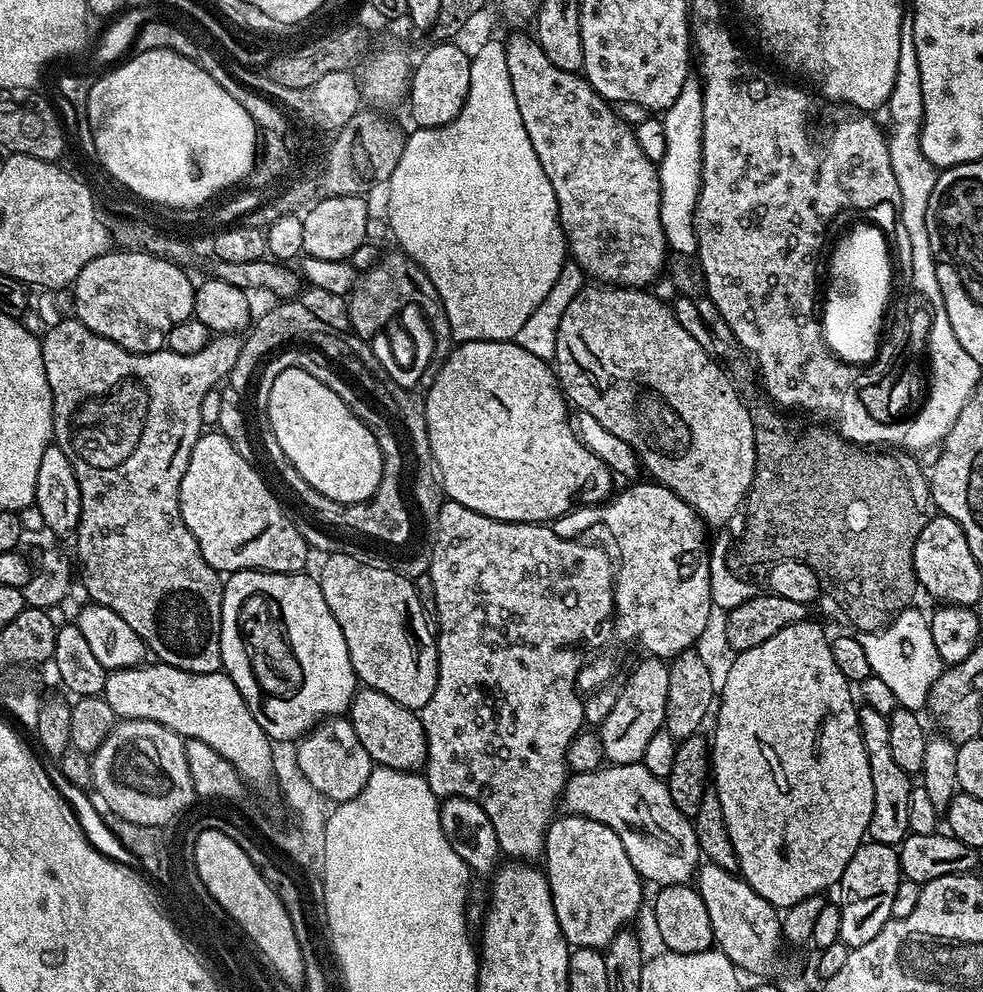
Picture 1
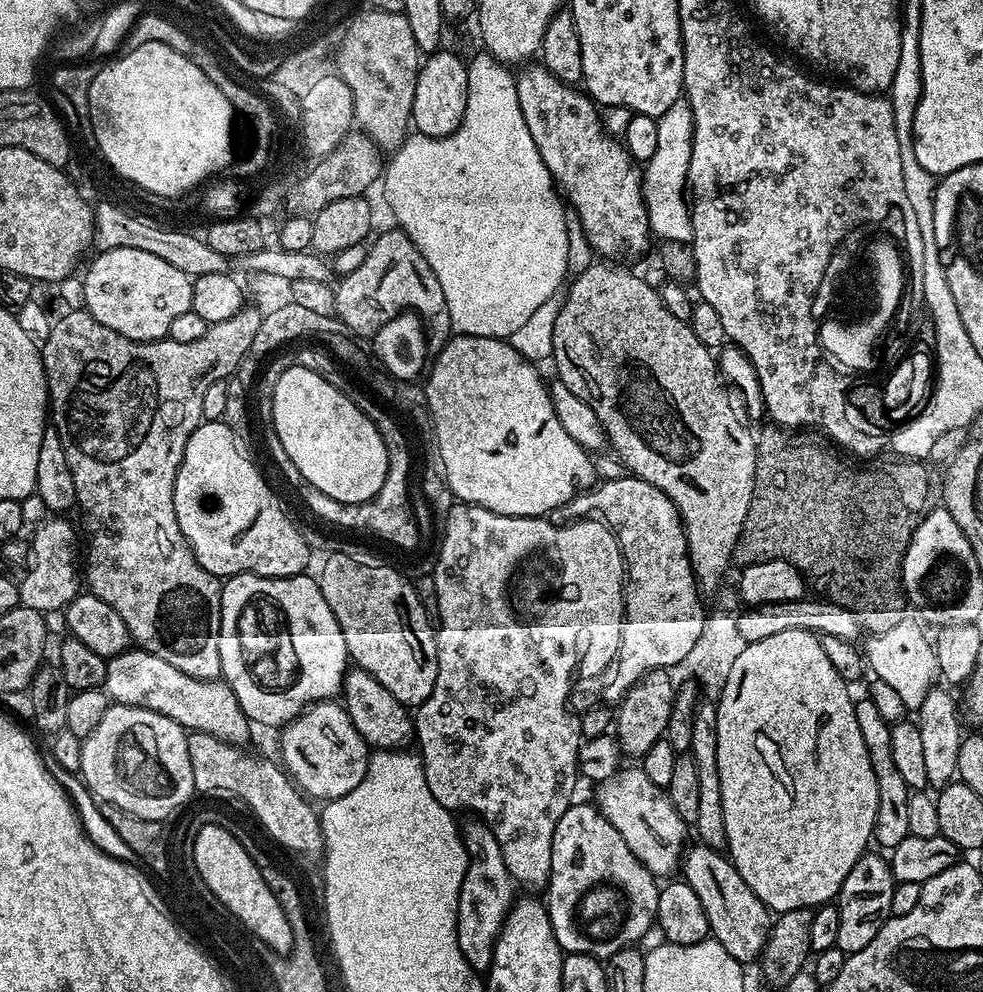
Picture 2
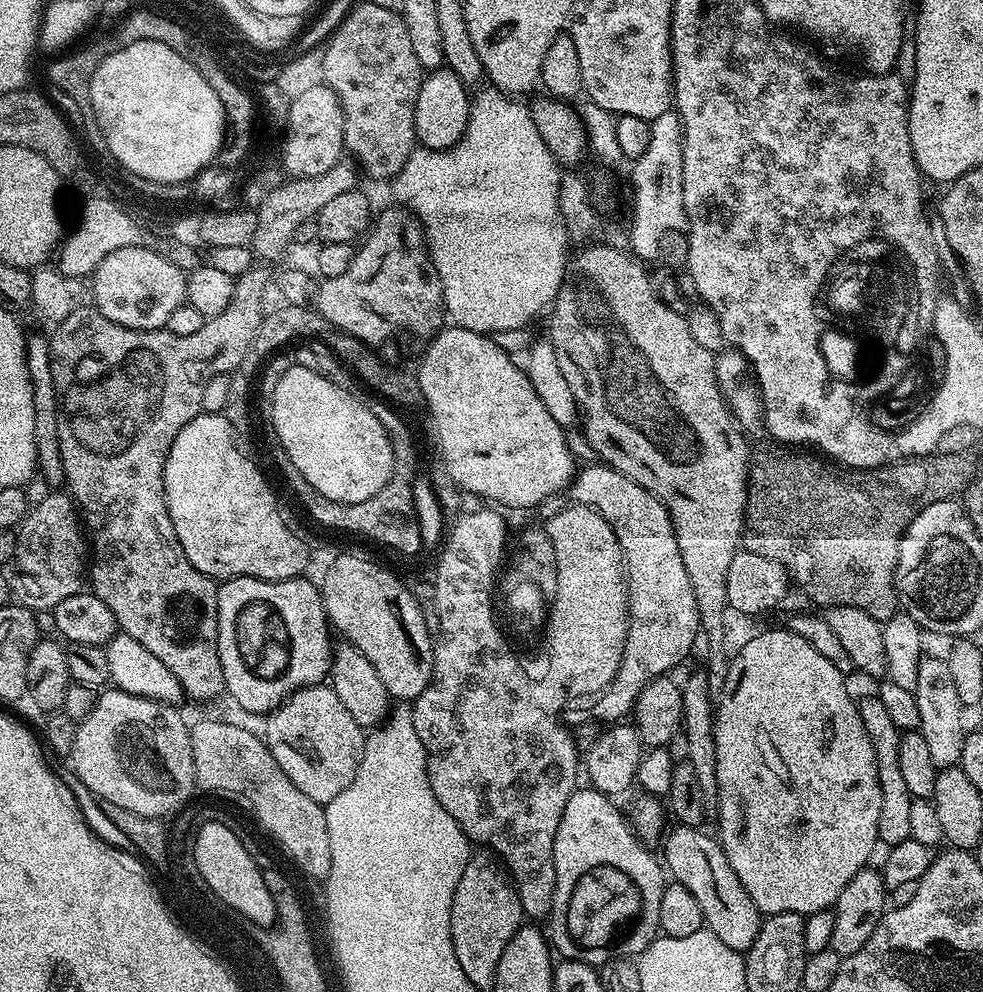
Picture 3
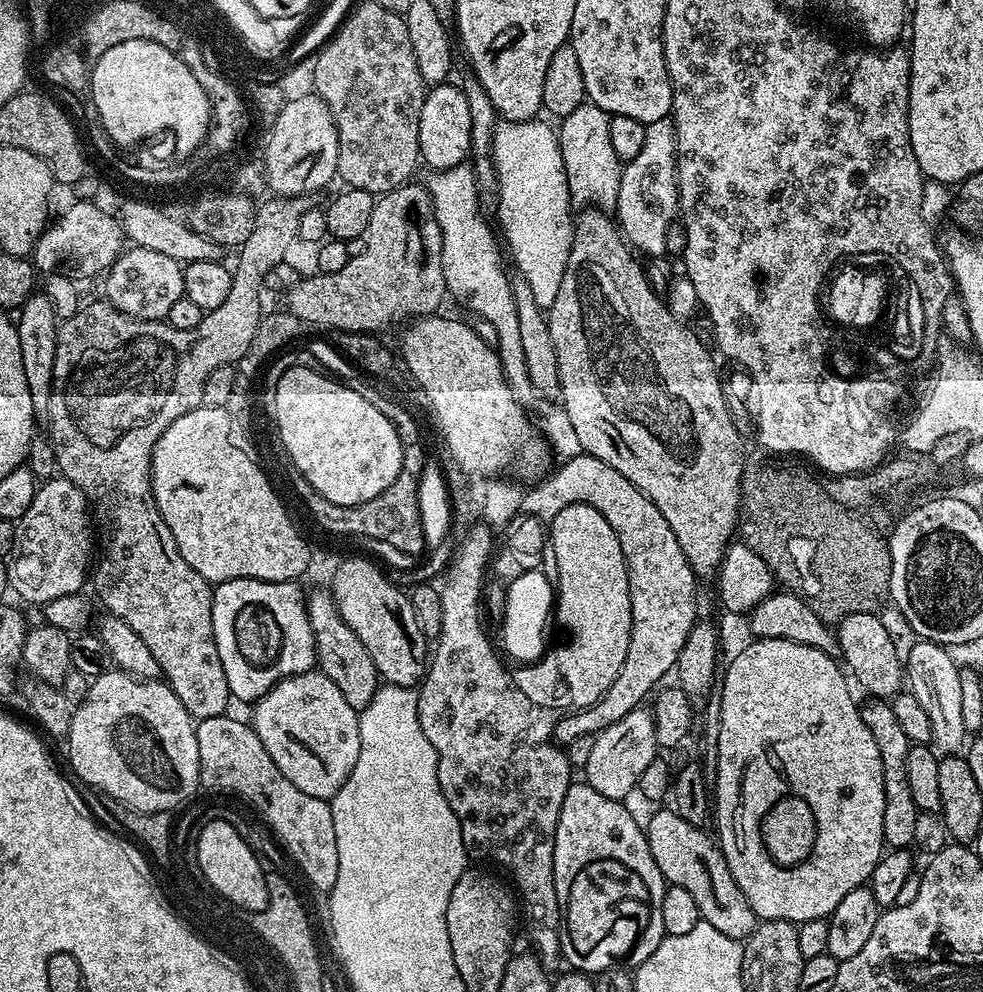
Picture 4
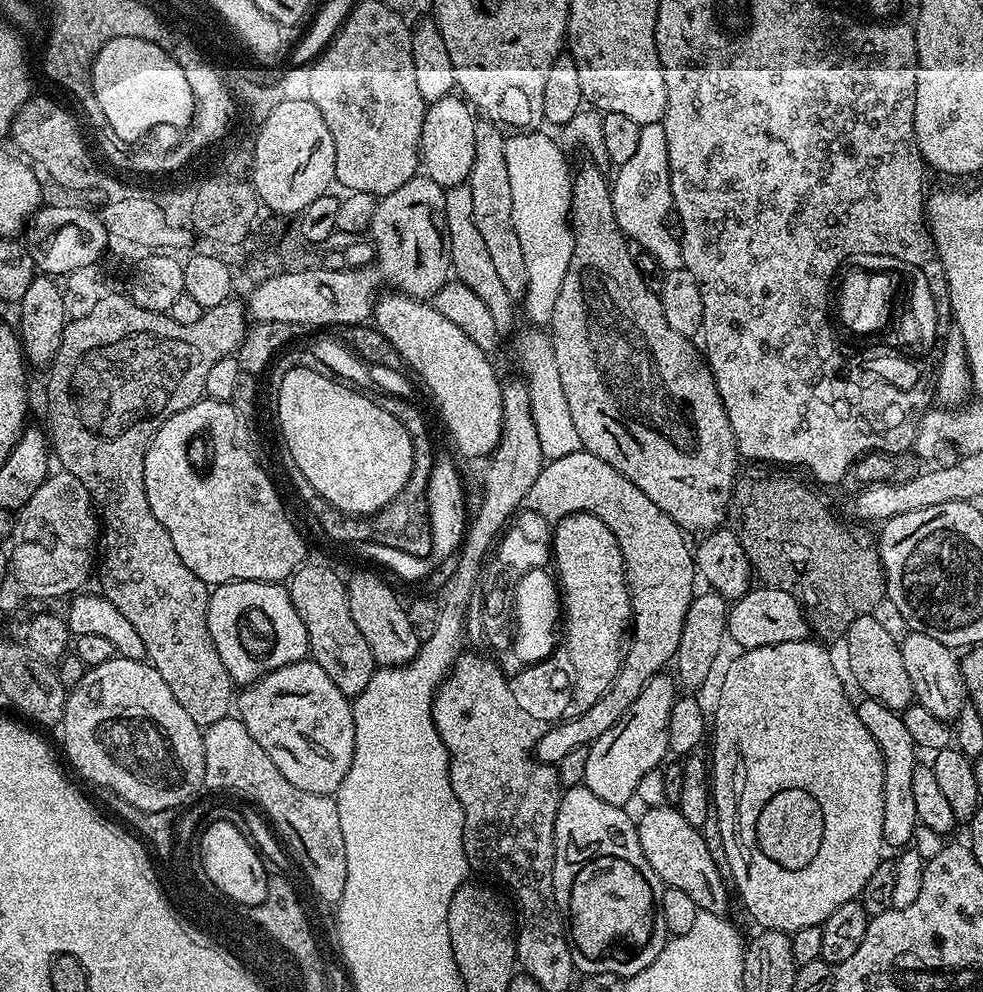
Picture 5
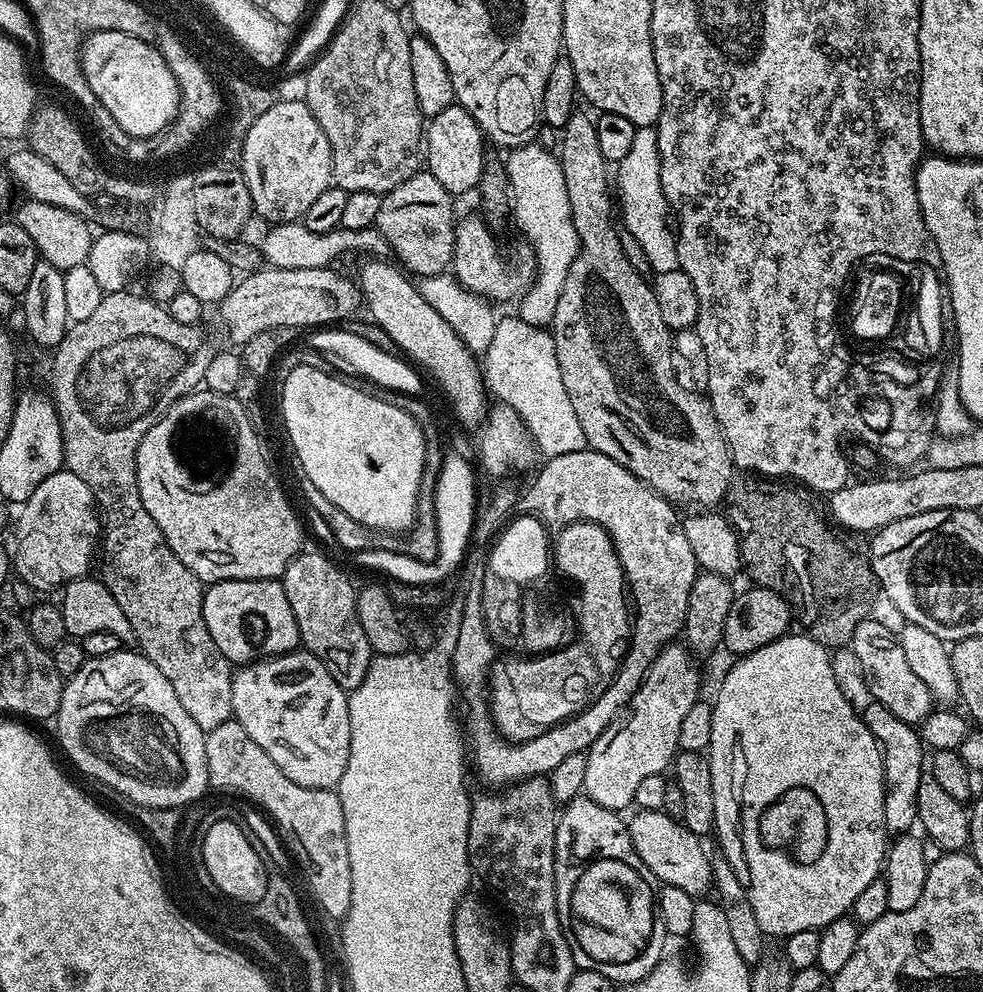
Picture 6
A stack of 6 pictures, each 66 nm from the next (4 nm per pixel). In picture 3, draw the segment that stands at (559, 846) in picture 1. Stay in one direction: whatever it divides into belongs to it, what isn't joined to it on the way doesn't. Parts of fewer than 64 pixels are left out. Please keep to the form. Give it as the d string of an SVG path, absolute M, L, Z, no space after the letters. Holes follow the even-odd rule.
M591 786L577 787L566 802L566 810L562 814L562 822L558 822L558 830L554 838L554 898L550 909L552 932L550 940L555 951L563 959L586 962L599 966L619 960L632 958L646 950L650 942L654 942L660 932L658 910L662 907L662 894L666 887L666 872L661 861L651 856L643 840L636 835L631 823L615 808L613 801L603 792ZM599 868L613 868L625 880L621 892L576 892L576 887L591 872Z

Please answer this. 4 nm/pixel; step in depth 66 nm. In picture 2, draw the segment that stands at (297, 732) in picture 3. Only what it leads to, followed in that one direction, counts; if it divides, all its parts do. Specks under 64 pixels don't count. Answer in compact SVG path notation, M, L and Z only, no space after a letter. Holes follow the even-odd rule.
M343 703L311 704L289 724L285 724L279 736L279 759L283 767L301 792L312 798L317 796L320 802L337 800L342 798L342 794L350 794L350 790L354 790L366 774L370 749L362 734L354 730L354 722L350 722L350 714Z

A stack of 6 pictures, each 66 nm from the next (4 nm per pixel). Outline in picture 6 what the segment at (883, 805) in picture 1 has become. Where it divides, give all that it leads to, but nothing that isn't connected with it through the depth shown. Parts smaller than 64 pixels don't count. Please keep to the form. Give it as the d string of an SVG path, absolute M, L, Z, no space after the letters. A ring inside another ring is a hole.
M868 702L862 708L862 719L870 734L880 741L884 753L884 831L888 834L911 833L918 824L918 782L926 775L926 745L913 725L902 722L898 714L890 714L886 706Z

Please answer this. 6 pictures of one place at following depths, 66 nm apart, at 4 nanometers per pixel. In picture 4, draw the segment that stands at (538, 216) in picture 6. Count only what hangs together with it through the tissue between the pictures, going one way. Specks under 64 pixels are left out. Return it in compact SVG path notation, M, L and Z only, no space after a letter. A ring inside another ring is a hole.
M540 118L531 120L504 120L497 123L492 139L492 163L495 165L498 193L500 192L500 232L512 251L515 271L526 278L539 308L547 310L562 286L562 274L570 258L574 207L567 188L566 170L563 169L562 150L555 127L543 124Z

